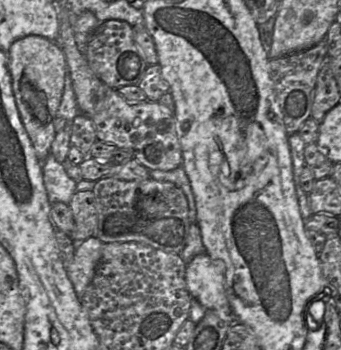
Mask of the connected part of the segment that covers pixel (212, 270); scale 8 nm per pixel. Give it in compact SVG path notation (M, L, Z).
M206 253L198 254L186 264L185 280L190 295L203 307L232 316L223 261L213 260Z

